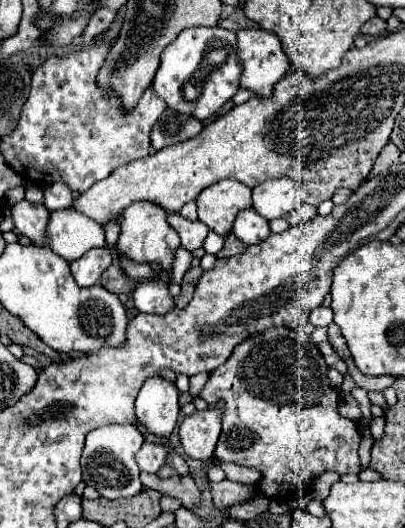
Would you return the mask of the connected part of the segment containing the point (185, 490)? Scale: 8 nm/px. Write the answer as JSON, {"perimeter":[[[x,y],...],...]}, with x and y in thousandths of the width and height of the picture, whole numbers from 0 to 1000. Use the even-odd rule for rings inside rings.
{"perimeter":[[[348,896],[348,915],[368,926],[383,926],[442,945],[462,964],[477,964],[481,956],[491,956],[496,934],[472,900],[432,900],[432,903],[398,907],[393,900],[378,900],[378,896]]]}

